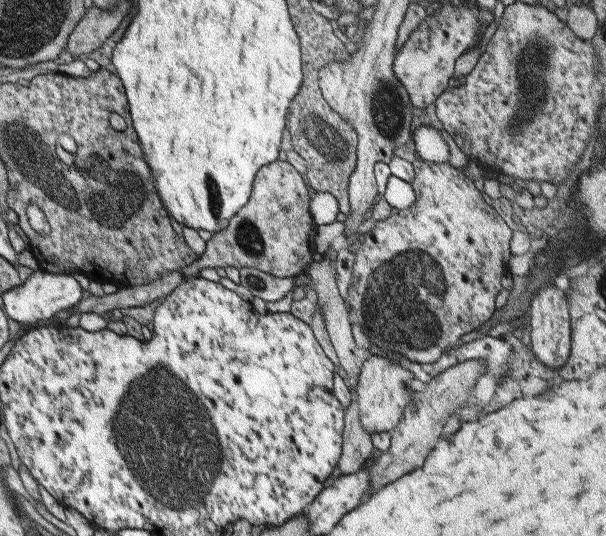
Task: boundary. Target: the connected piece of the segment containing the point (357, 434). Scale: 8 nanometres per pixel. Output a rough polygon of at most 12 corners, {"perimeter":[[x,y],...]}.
{"perimeter":[[355,388],[345,413],[341,474],[358,472],[375,451],[359,419]]}

